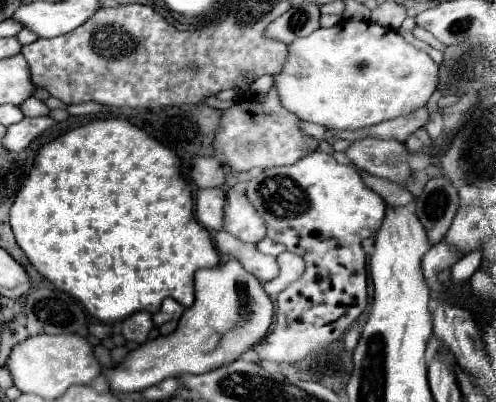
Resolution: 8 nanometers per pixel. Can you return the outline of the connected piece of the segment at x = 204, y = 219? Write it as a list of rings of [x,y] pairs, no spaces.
[[[201,188],[201,190],[197,190],[195,214],[197,214],[197,220],[209,232],[221,230],[221,226],[223,226],[223,204],[225,204],[225,190],[223,188]]]

